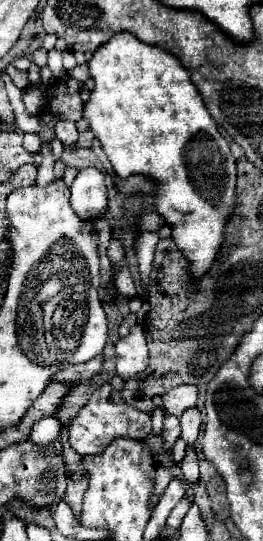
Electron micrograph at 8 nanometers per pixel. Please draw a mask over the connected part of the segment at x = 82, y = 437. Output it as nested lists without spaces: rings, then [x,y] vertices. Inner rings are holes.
[[[102,384],[90,398],[90,402],[80,410],[80,414],[70,422],[70,444],[72,448],[82,454],[100,454],[108,448],[110,442],[116,438],[132,438],[132,440],[146,440],[152,432],[152,420],[146,412],[132,408],[120,400],[120,392],[114,390],[110,384]]]

